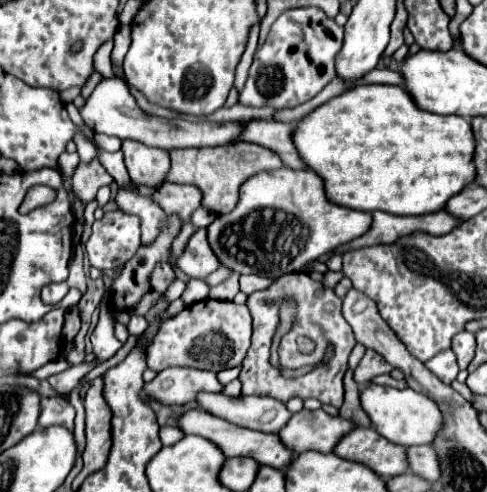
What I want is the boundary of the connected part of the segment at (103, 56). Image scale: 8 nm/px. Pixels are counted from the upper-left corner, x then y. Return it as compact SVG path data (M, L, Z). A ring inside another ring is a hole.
M113 40L103 43L93 57L94 68L103 78L114 77L111 65L111 52L113 49Z

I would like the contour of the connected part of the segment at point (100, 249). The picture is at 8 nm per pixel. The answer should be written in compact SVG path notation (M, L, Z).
M116 209L116 211L106 211L100 221L94 221L92 235L86 241L86 253L88 253L92 267L100 267L102 271L120 269L128 259L134 257L140 245L142 245L140 243L140 219L136 215Z

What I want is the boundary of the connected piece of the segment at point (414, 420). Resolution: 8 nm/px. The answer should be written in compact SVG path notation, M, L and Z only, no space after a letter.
M368 383L360 391L360 403L362 403L362 409L368 413L372 427L382 437L386 437L390 443L396 443L396 445L404 445L404 447L428 445L428 443L432 443L434 435L442 427L438 405L432 403L432 399L428 399L426 395L416 393L408 387L406 389L394 389L394 387Z

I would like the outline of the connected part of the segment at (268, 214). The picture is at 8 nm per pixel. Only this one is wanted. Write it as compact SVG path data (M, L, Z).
M282 167L276 171L260 171L246 179L240 187L240 203L228 215L218 215L206 231L220 265L238 275L254 273L278 279L284 273L302 271L308 261L364 235L370 223L372 217L368 213L330 203L316 173Z

